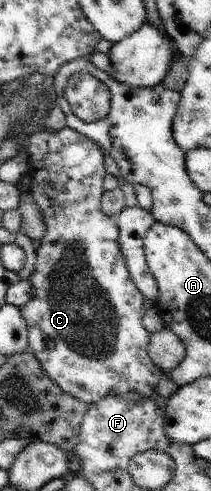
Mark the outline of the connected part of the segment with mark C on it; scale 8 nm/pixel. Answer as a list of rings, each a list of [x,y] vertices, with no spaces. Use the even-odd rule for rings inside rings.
[[[62,127],[59,131],[39,130],[30,137],[28,146],[29,168],[27,174],[32,180],[31,193],[36,202],[38,210],[42,213],[46,232],[45,237],[41,239],[39,248],[37,249],[34,270],[32,271],[29,281],[32,285],[32,300],[20,307],[26,322],[28,323],[28,350],[38,359],[42,370],[56,383],[62,392],[76,397],[78,400],[88,403],[89,406],[98,404],[100,400],[107,396],[121,397],[130,405],[140,405],[146,399],[150,399],[152,394],[156,392],[158,380],[165,376],[163,370],[152,362],[148,356],[147,346],[151,339],[151,334],[143,327],[143,296],[136,288],[130,273],[128,272],[124,255],[122,254],[120,243],[118,240],[119,230],[117,225],[117,216],[106,216],[101,211],[101,196],[103,195],[103,178],[106,174],[104,170],[104,152],[103,149],[96,144],[96,141],[90,140],[87,136],[80,134],[77,130],[70,127]]]

